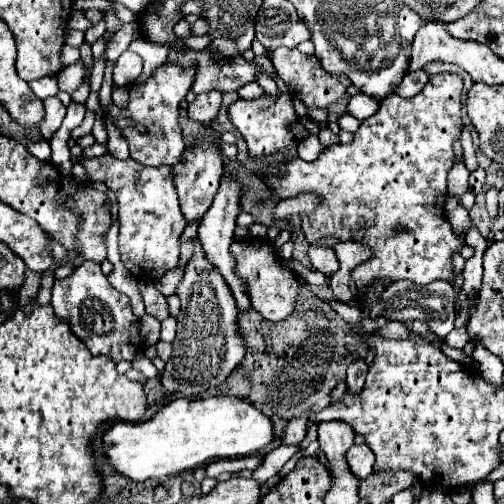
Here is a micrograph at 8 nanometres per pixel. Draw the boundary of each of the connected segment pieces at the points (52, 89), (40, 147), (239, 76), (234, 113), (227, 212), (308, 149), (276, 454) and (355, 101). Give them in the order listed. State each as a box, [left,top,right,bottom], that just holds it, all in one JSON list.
[[30,76,58,100],[28,140,52,162],[168,50,264,94],[228,94,298,156],[198,170,250,312],[298,134,324,160],[252,446,298,486],[348,92,380,120]]

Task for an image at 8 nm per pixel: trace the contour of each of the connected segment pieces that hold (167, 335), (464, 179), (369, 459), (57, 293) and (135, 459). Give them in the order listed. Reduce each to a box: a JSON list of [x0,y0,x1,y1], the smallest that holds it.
[[160,316,176,344],[448,158,470,196],[344,444,374,478],[52,260,142,362],[102,396,274,482]]

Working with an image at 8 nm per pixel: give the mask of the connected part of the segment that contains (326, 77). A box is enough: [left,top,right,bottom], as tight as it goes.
[272,48,352,108]

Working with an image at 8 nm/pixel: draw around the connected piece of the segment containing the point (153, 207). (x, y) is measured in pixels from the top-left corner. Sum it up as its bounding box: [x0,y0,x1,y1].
[80,154,186,280]

